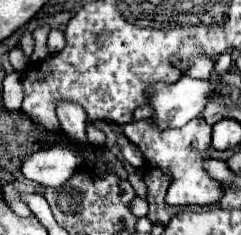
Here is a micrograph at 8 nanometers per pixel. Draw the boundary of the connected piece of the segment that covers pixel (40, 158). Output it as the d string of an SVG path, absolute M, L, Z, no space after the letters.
M54 144L52 148L26 156L22 160L22 174L42 186L60 188L60 184L66 184L72 178L72 172L82 168L82 164L82 158L70 144Z

